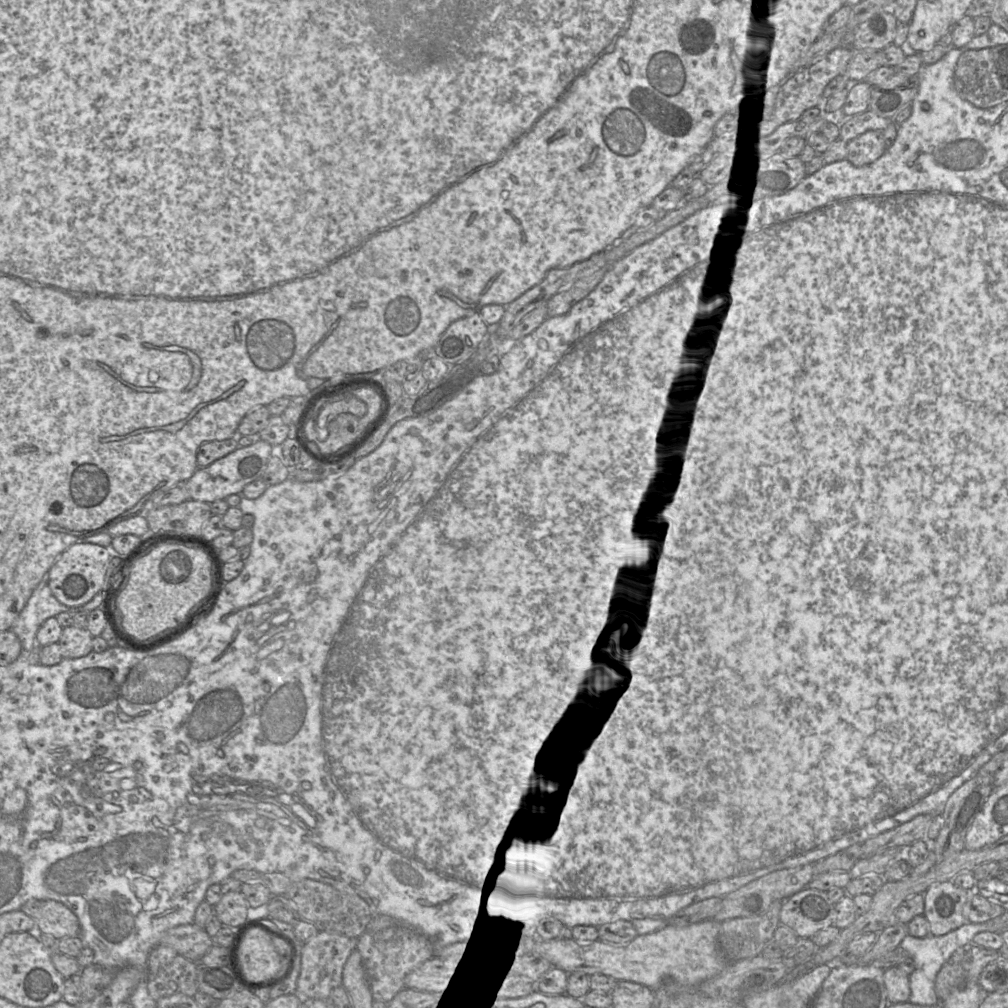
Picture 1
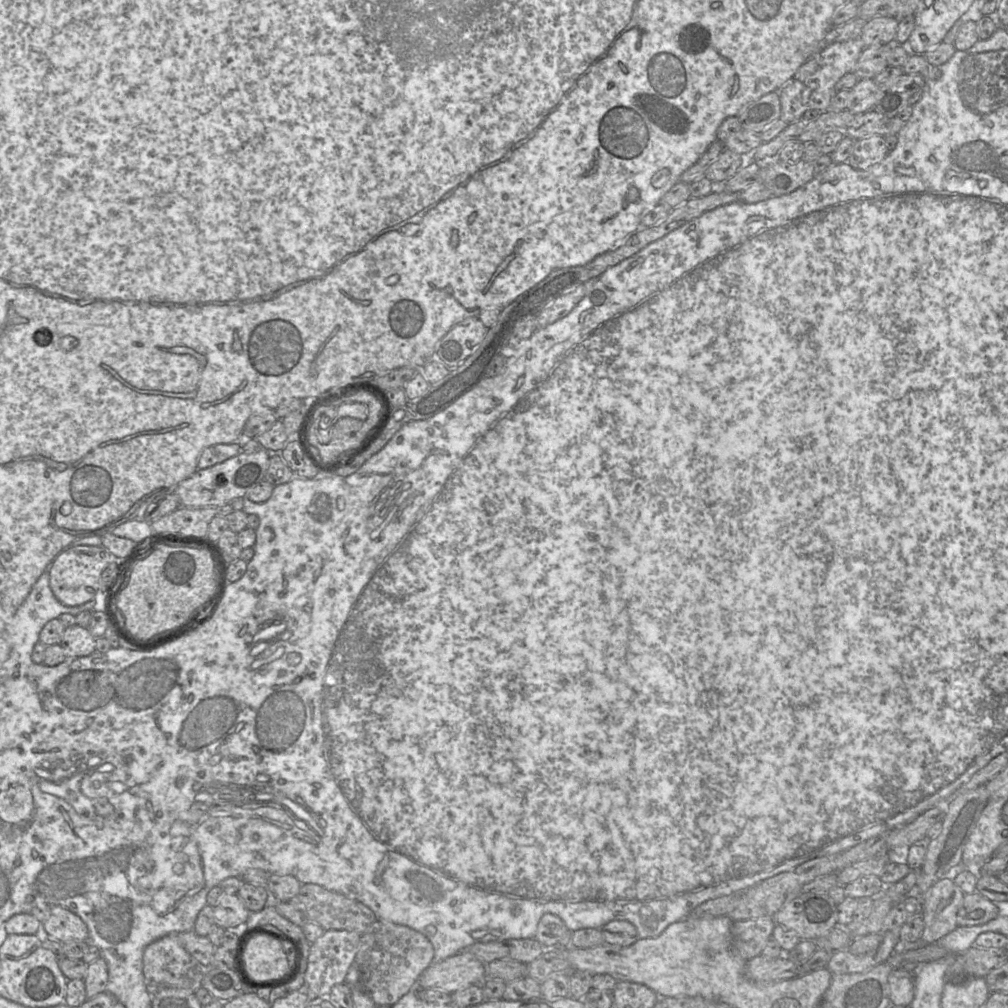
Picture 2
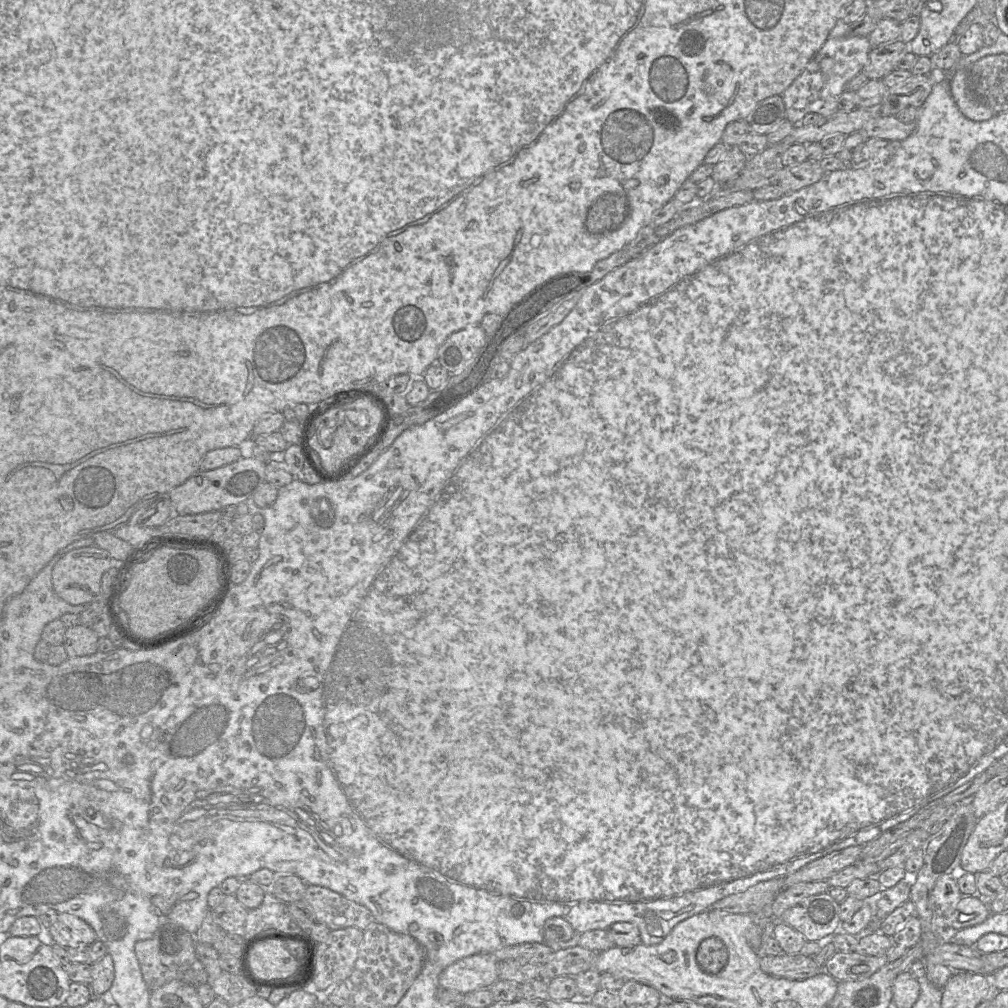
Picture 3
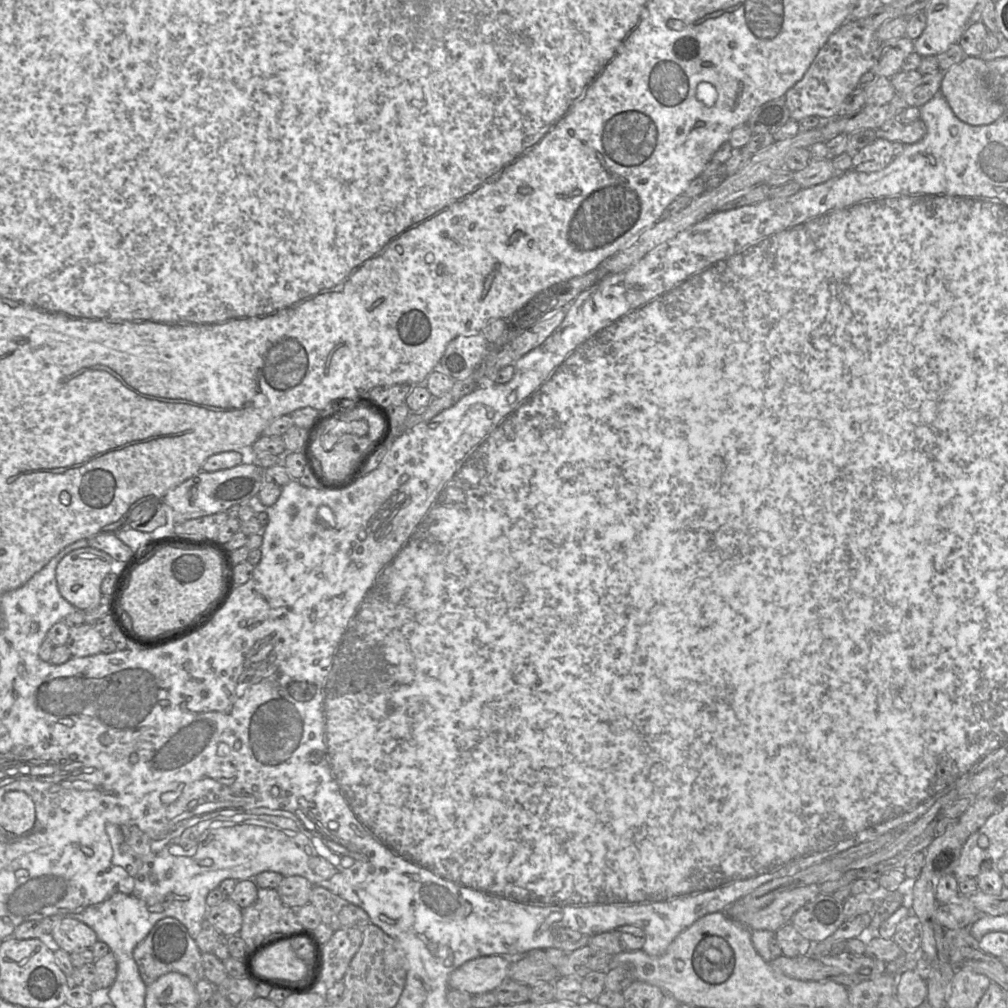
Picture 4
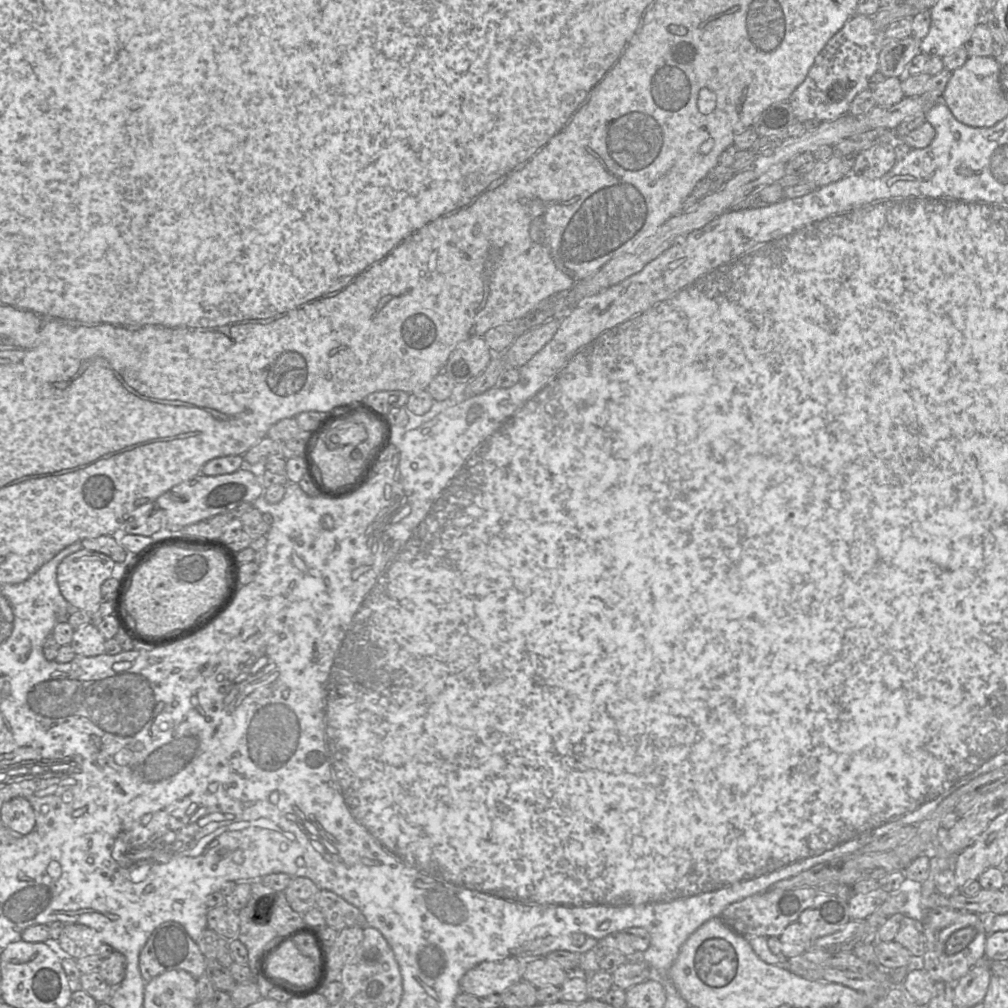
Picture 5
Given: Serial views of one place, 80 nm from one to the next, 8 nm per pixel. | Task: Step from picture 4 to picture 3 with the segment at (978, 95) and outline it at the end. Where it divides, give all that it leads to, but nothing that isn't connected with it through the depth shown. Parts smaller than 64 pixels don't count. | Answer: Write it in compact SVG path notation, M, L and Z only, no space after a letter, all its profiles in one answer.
M956 69L949 74L951 95L960 112L969 120L979 122L991 119L995 112L971 91L968 69Z

